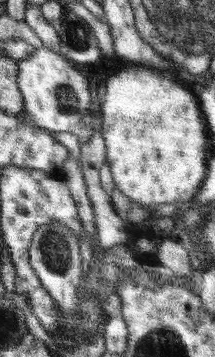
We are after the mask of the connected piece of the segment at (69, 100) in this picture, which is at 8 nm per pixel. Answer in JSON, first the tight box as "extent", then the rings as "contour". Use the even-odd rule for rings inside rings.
{"extent":[16,47,92,132],"contour":[[[46,47],[35,49],[28,58],[25,58],[24,60],[19,61],[18,64],[18,76],[16,76],[16,83],[18,83],[18,88],[20,89],[20,92],[22,93],[22,99],[24,99],[24,110],[28,112],[29,116],[31,117],[31,120],[36,123],[36,125],[40,128],[46,129],[47,131],[51,132],[68,132],[70,131],[76,124],[82,120],[82,118],[85,115],[88,115],[91,113],[92,110],[92,96],[90,95],[90,91],[88,91],[88,78],[86,75],[80,73],[78,69],[74,67],[74,64],[70,62],[69,59],[66,59],[64,55],[61,55],[59,52],[54,52],[50,49],[47,49]]]}

